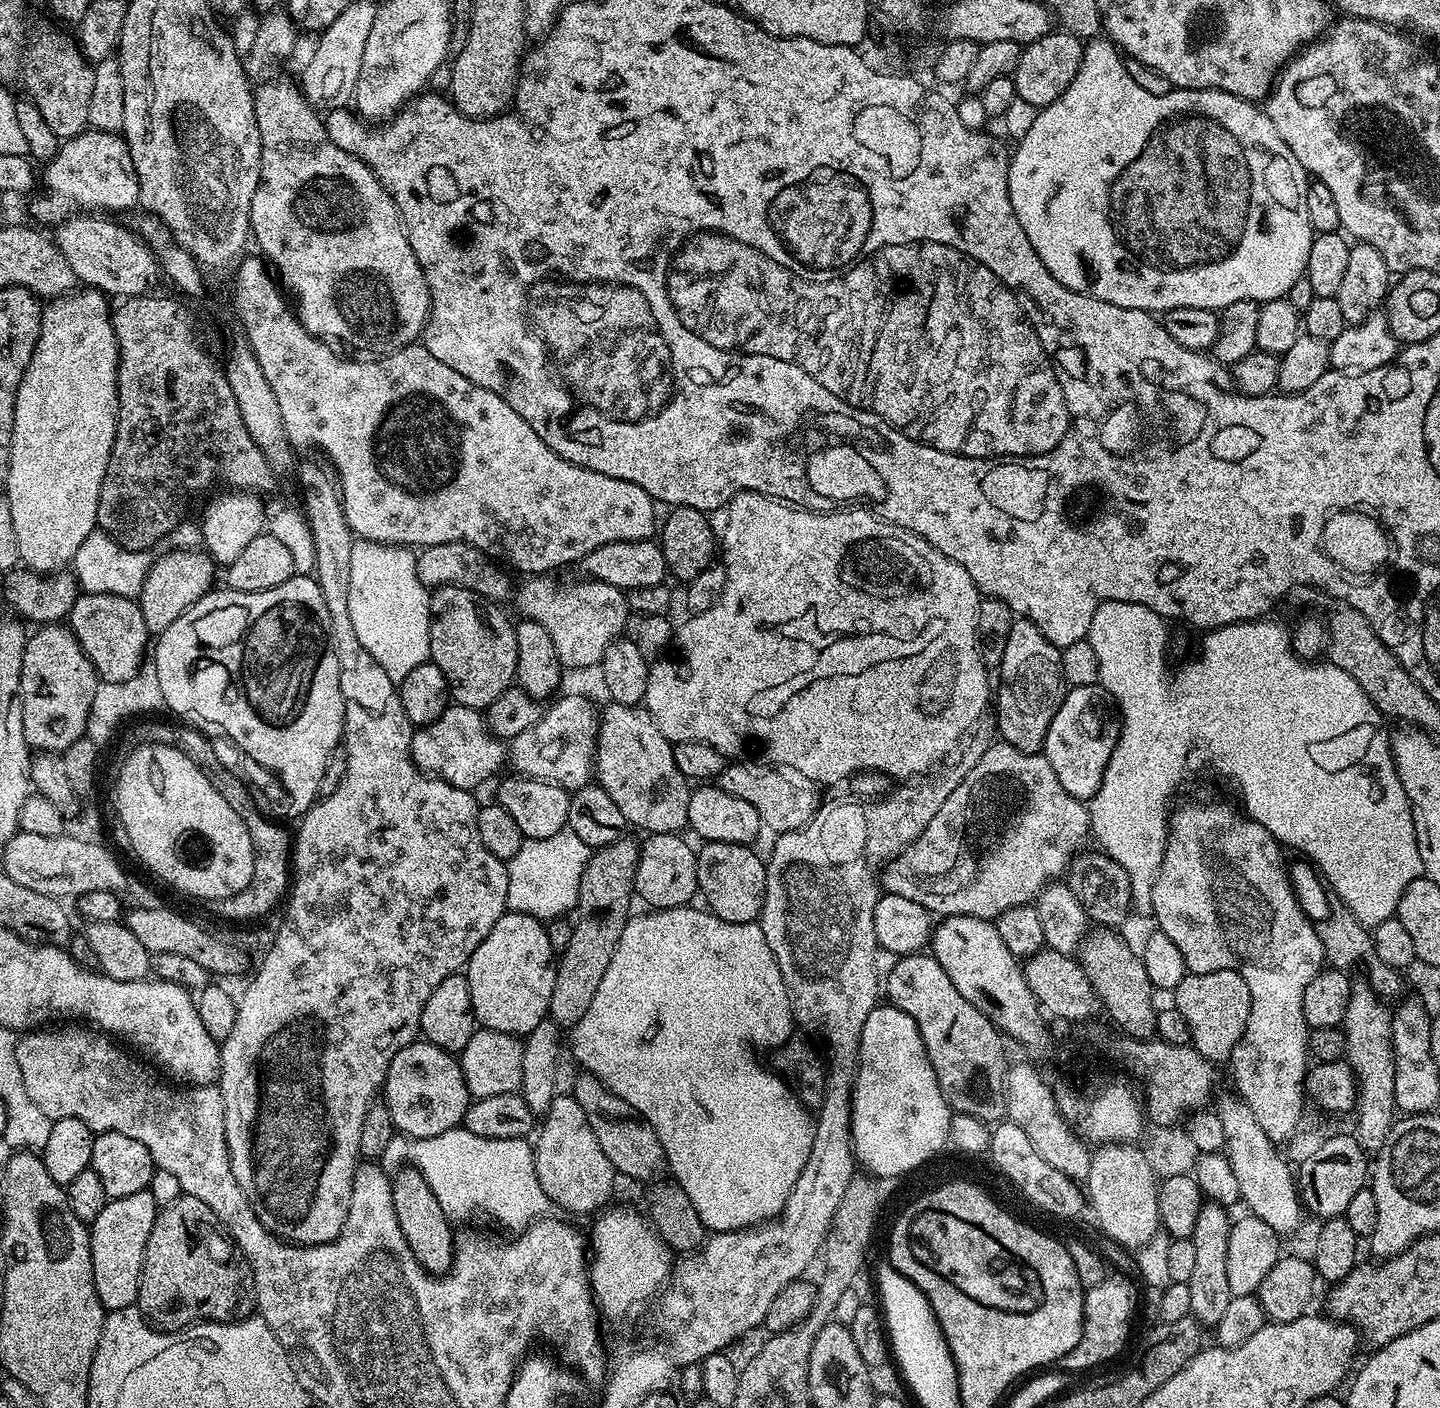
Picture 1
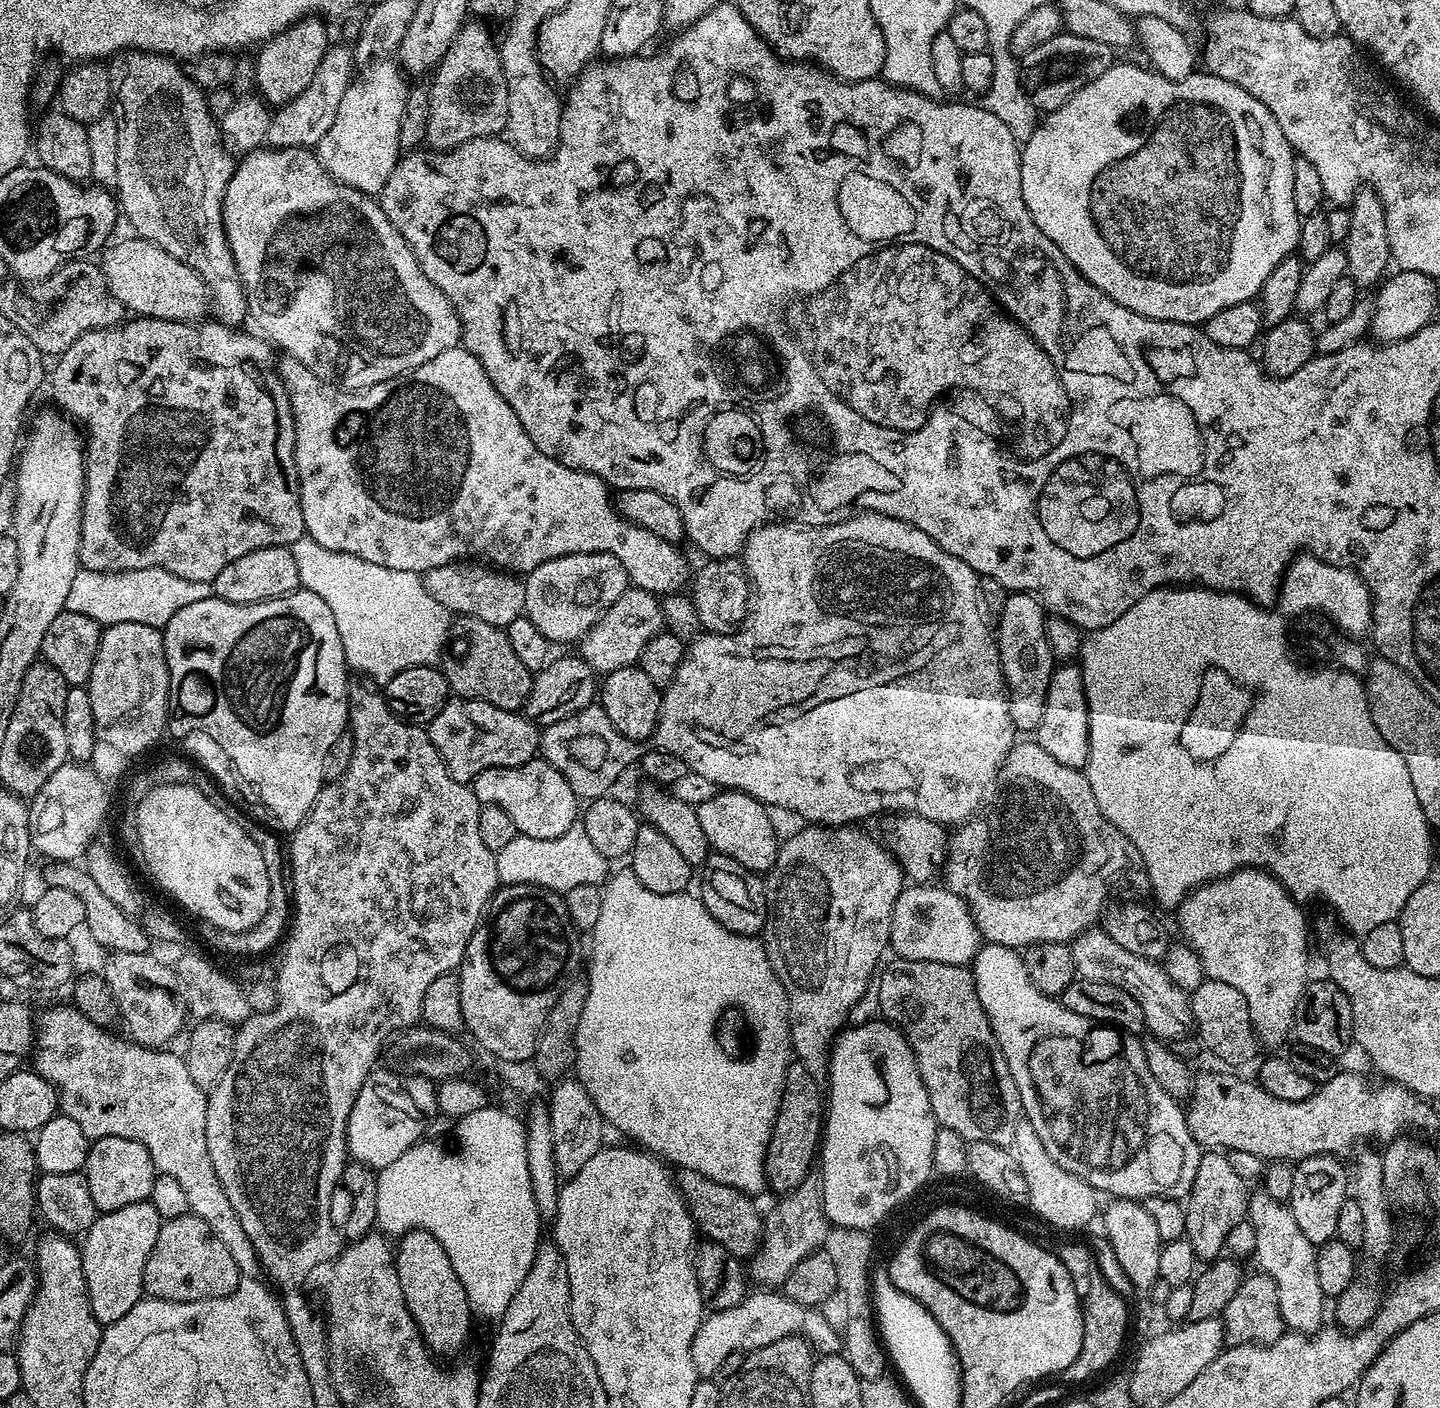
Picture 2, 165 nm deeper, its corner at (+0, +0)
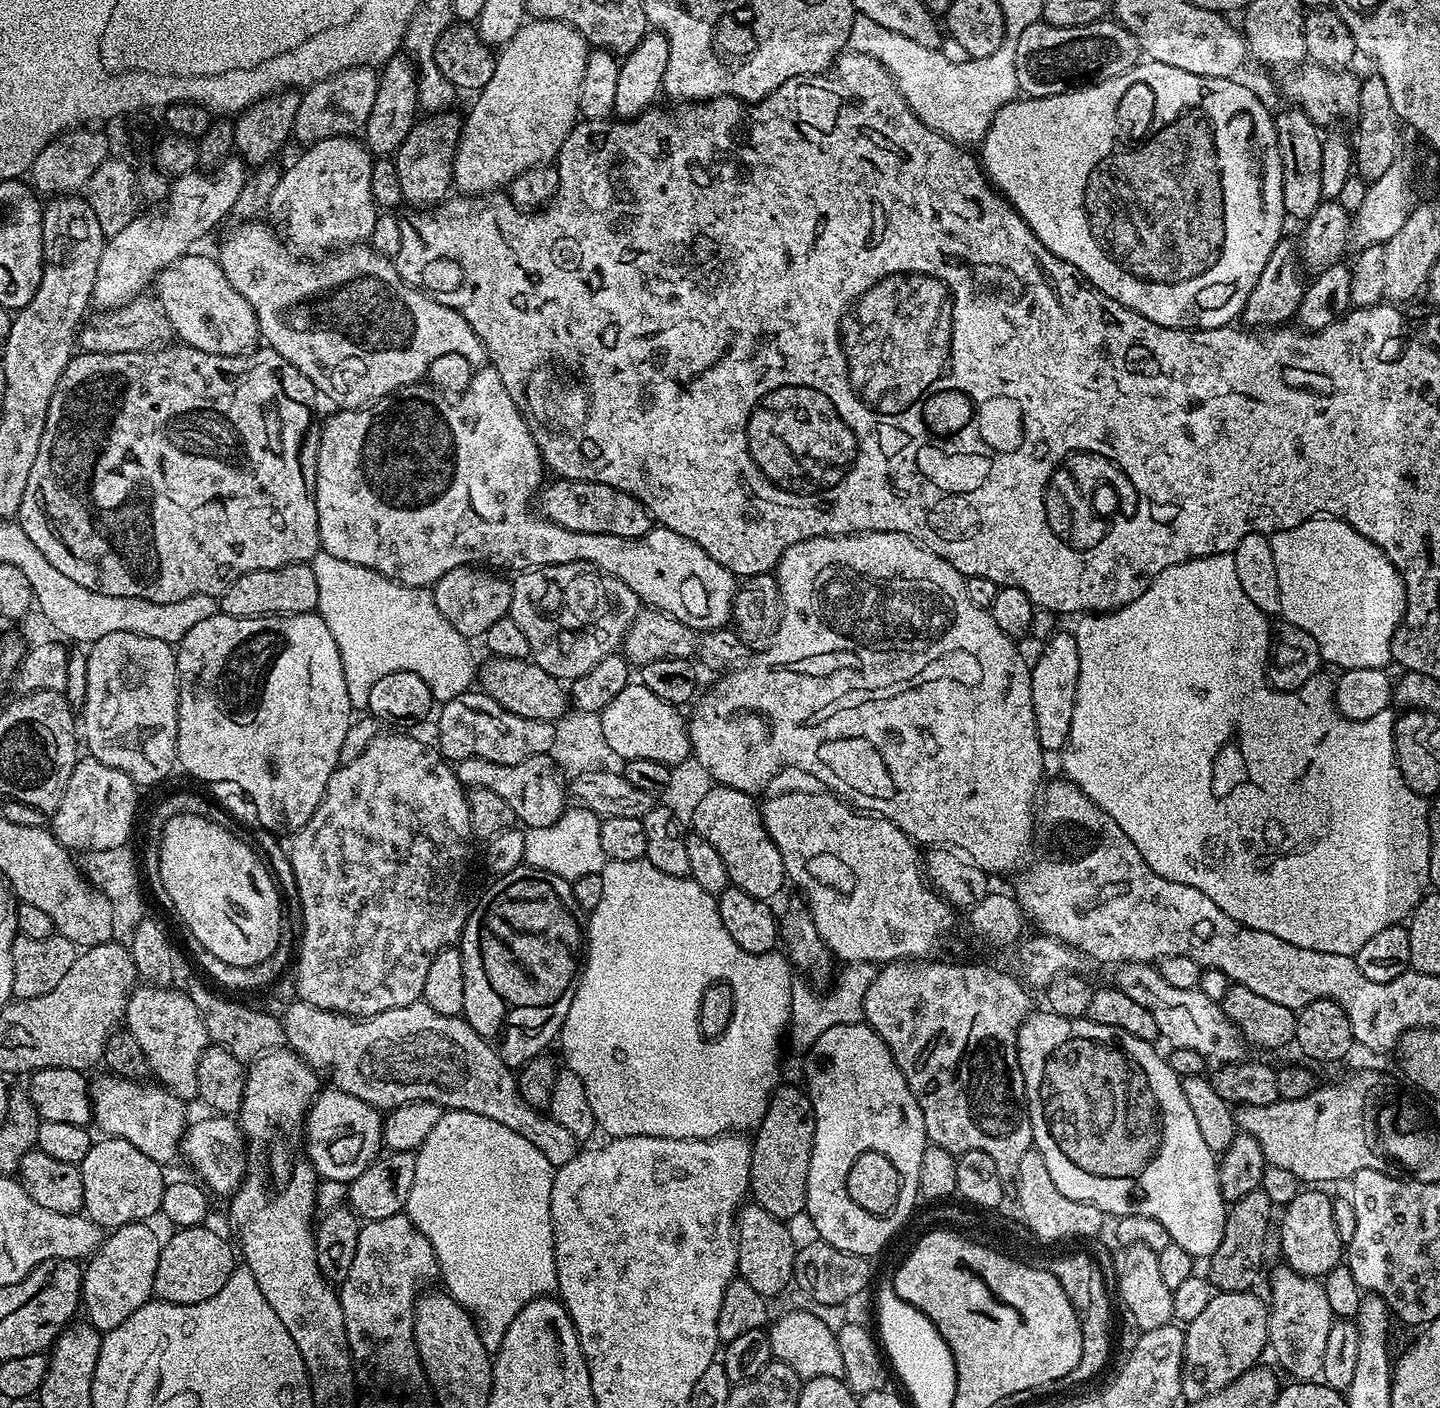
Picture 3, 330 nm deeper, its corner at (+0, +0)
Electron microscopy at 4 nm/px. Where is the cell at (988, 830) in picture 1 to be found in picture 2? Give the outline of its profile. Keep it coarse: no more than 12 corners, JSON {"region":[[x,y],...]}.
{"region":[[1017,742],[943,883],[987,943],[1066,944],[1149,891],[1081,769]]}

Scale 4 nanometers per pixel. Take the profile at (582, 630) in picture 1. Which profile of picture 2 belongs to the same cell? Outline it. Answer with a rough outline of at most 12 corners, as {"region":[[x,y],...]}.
{"region":[[630,586],[581,635],[593,673],[630,668],[663,628],[660,600]]}

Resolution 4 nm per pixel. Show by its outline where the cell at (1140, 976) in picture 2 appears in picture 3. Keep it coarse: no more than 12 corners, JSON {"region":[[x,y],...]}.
{"region":[[1125,962],[1115,987],[1172,1048],[1238,1064],[1246,1041],[1217,1001]]}

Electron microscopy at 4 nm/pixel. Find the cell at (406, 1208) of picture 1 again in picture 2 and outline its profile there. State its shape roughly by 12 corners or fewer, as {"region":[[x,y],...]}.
{"region":[[429,1231],[399,1237],[394,1259],[429,1351],[458,1353],[474,1317]]}

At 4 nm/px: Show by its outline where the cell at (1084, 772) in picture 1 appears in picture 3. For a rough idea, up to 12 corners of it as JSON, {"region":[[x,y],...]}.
{"region":[[1057,630],[1031,661],[1038,742],[1059,753],[1070,734],[1078,646]]}

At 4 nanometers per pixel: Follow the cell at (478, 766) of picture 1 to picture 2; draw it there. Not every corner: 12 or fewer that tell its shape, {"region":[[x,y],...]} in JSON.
{"region":[[449,699],[426,731],[450,778],[537,759],[519,711]]}

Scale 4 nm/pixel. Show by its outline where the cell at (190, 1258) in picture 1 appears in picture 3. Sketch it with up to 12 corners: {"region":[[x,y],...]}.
{"region":[[208,1227],[163,1241],[152,1287],[168,1304],[214,1298],[238,1267]]}

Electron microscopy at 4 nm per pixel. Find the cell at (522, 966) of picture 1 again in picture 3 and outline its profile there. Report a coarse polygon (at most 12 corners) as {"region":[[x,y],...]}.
{"region":[[496,876],[458,947],[463,1019],[509,1066],[555,1041],[586,959],[572,884]]}

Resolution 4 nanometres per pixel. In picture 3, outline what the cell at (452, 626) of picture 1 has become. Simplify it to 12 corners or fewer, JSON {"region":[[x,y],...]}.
{"region":[[492,656],[478,684],[522,718],[555,722],[565,685],[531,659]]}

